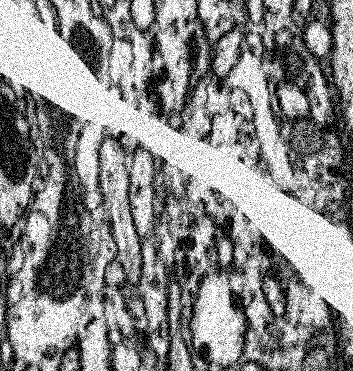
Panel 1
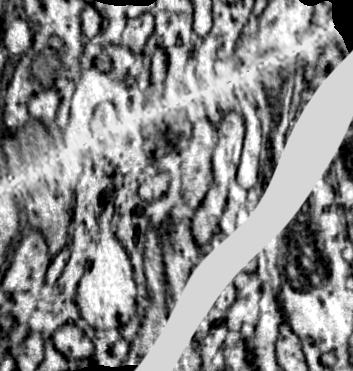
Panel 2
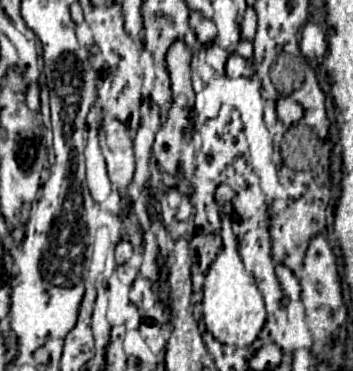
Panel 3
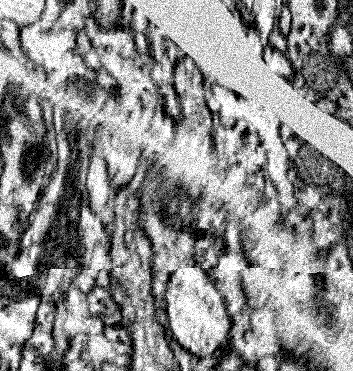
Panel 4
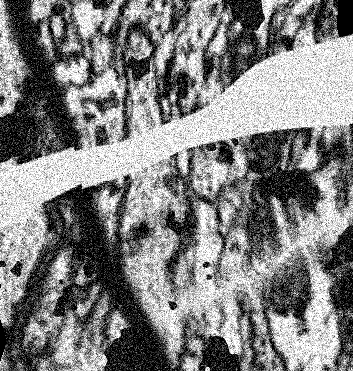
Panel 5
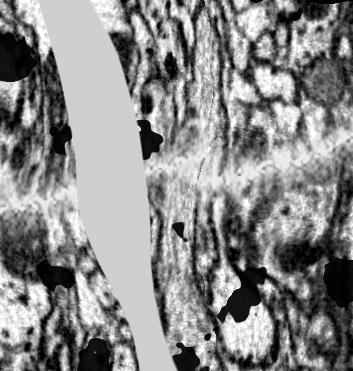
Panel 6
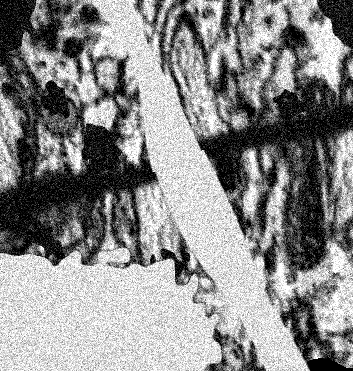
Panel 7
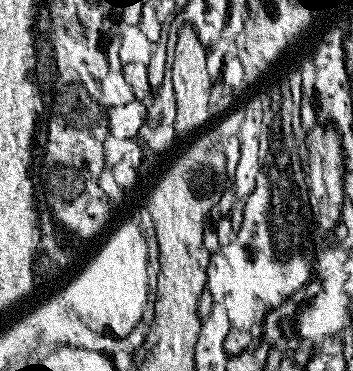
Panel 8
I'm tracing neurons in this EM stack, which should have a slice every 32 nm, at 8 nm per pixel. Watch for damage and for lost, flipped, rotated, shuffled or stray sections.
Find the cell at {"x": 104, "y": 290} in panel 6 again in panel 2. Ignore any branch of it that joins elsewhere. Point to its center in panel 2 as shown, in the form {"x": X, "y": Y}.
{"x": 227, "y": 296}

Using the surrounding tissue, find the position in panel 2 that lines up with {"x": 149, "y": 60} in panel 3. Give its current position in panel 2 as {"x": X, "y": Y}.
{"x": 188, "y": 59}

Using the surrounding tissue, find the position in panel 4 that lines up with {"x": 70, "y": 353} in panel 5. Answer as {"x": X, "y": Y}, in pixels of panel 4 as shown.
{"x": 260, "y": 347}

